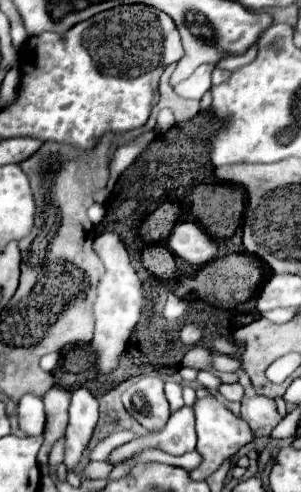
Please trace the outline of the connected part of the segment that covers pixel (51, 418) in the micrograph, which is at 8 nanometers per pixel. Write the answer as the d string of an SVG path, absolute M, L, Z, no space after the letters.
M52 386L44 394L44 404L46 404L46 428L44 428L44 446L38 454L40 466L48 462L48 452L52 444L64 436L66 424L68 424L68 406L70 406L70 396L72 392L62 388L62 386Z

